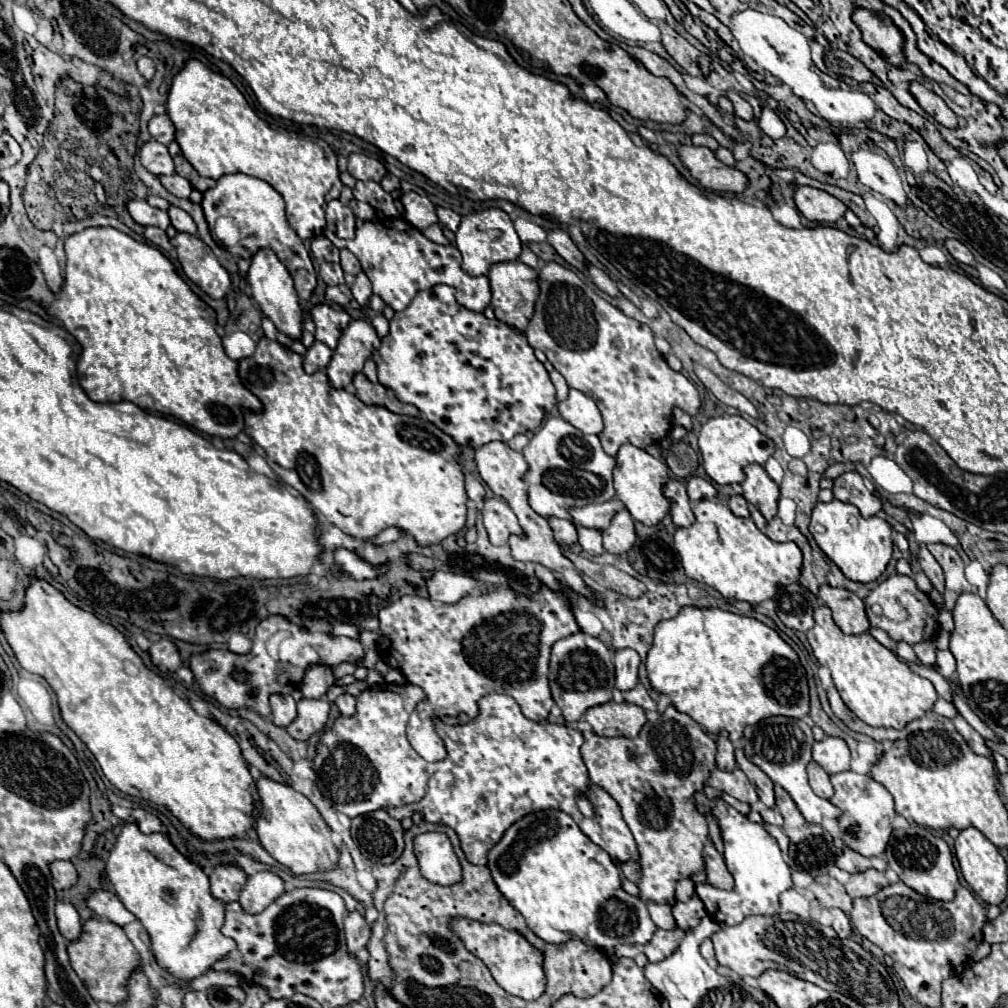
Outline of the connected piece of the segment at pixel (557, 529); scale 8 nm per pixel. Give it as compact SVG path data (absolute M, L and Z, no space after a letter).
M547 519L553 533L555 533L555 541L559 545L573 545L577 543L577 529L567 521L567 519Z

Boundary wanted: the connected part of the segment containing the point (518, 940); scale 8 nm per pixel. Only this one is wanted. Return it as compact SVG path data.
M453 919L451 927L461 937L465 947L489 967L495 981L507 993L523 999L537 999L545 991L547 979L543 973L543 955L533 945L529 945L523 935L519 935L517 931L507 931L495 923L485 925L471 919Z

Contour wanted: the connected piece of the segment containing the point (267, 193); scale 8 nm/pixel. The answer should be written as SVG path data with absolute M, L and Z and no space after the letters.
M233 173L233 175L223 175L217 185L209 191L203 193L203 201L201 207L205 211L205 219L209 229L213 229L215 219L219 215L231 215L235 217L235 221L239 223L239 227L245 227L241 233L241 241L231 249L233 255L243 257L243 259L251 259L259 249L271 249L277 253L277 257L281 259L281 263L289 269L289 273L295 279L295 289L299 293L301 299L309 299L315 283L317 283L317 275L311 263L311 257L303 245L303 241L299 241L297 233L289 227L287 219L285 219L285 201L283 197L265 181L257 179L257 177L249 177L243 173Z

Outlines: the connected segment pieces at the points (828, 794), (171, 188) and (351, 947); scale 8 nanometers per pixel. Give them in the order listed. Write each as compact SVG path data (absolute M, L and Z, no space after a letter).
M811 761L811 763L807 765L807 773L809 773L809 785L811 785L811 789L813 789L819 797L831 799L831 797L833 797L833 787L831 787L831 783L829 783L829 775L827 775L815 761Z
M159 175L159 181L175 197L189 197L189 193L191 193L189 181L183 179L183 177L179 177L179 175L169 175L169 177L167 175Z
M349 913L345 917L345 937L347 937L347 951L349 955L357 955L369 941L371 927L359 913Z

